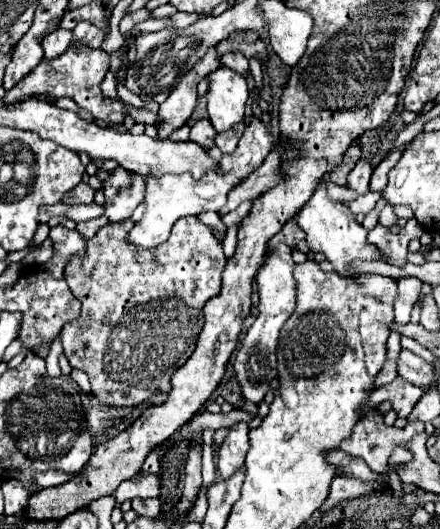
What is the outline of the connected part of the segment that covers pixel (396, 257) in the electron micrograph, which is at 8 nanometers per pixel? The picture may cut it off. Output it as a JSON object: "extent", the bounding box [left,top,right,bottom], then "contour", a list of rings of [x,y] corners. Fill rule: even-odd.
{"extent":[368,219,424,267],"contour":[[[410,219],[406,223],[406,227],[402,231],[398,231],[398,233],[392,233],[388,227],[384,227],[384,225],[378,223],[368,233],[368,241],[374,243],[382,251],[382,255],[384,255],[384,259],[388,263],[402,267],[402,265],[406,265],[408,241],[420,237],[422,233],[424,233],[424,229],[422,229],[422,225],[416,219]]]}

